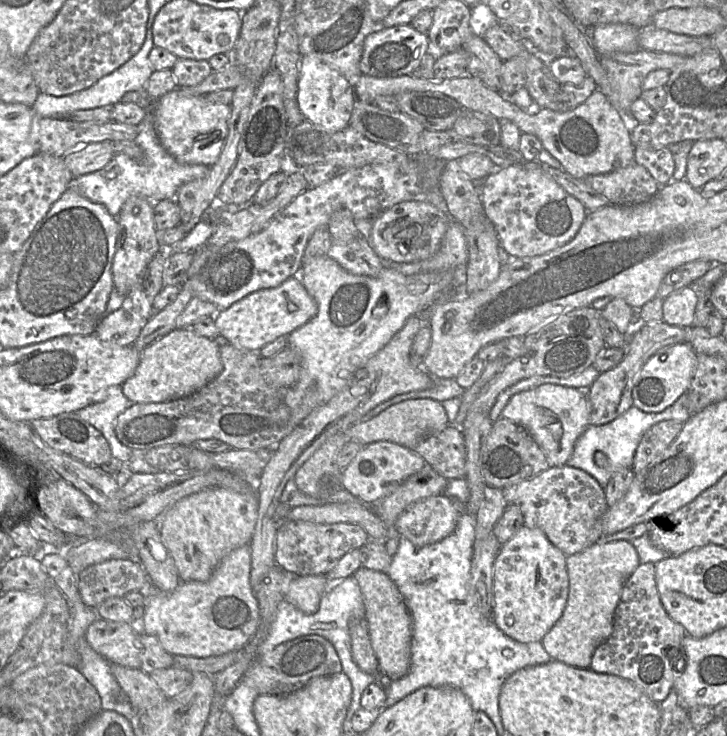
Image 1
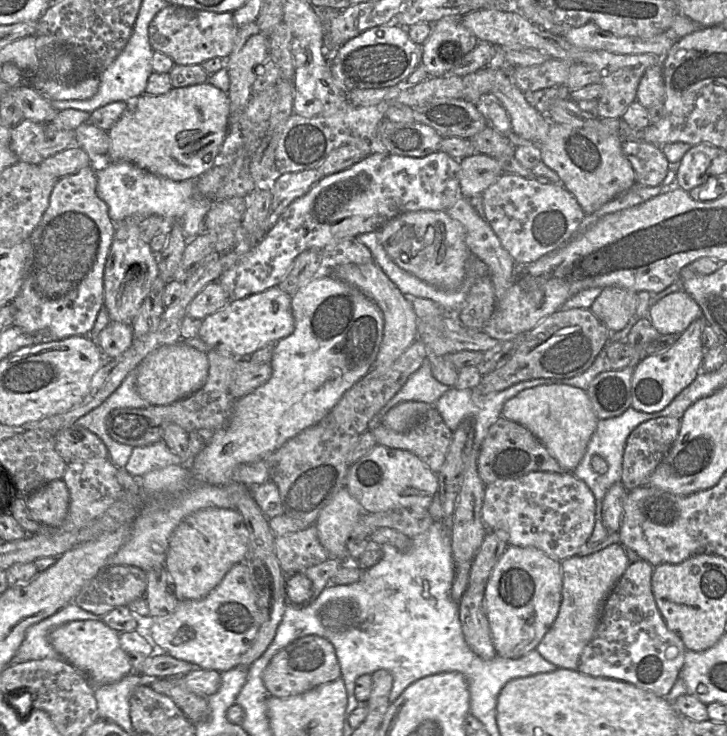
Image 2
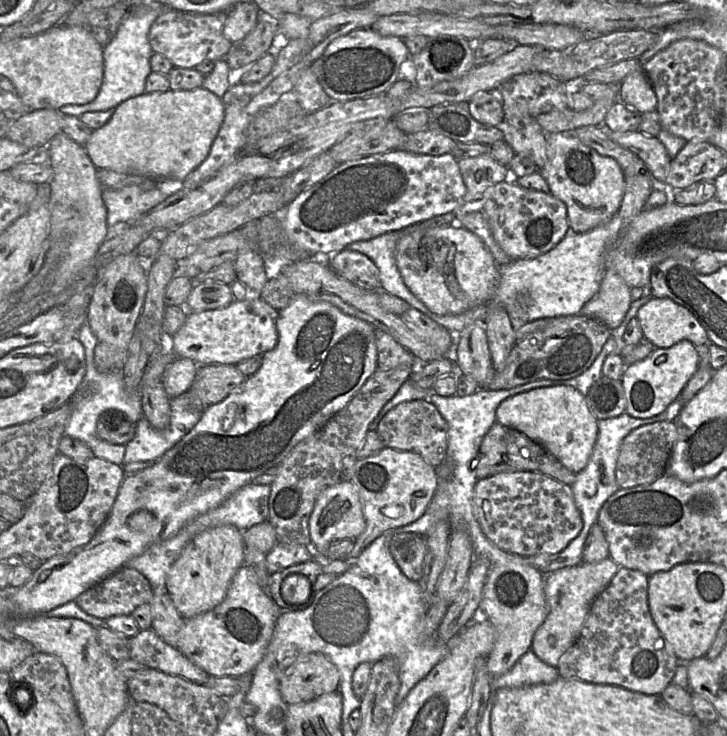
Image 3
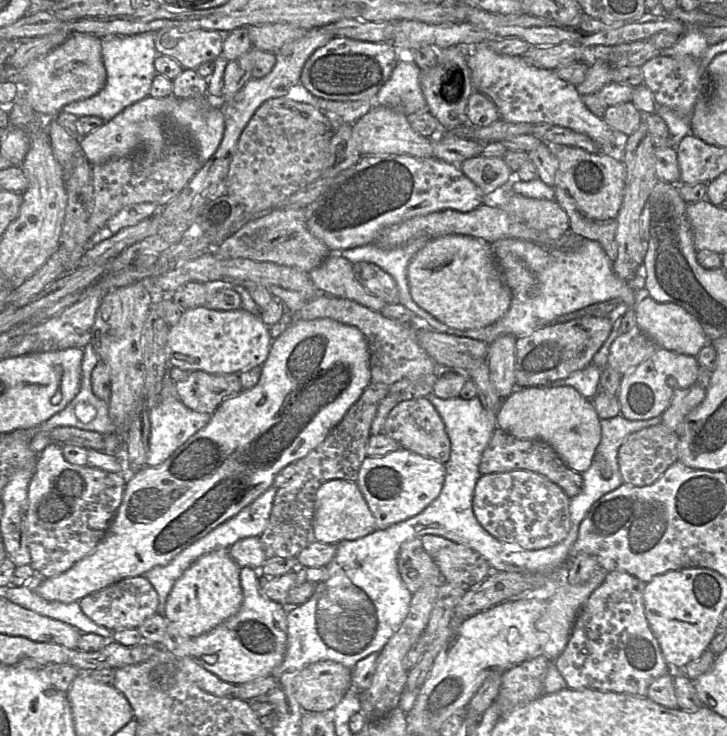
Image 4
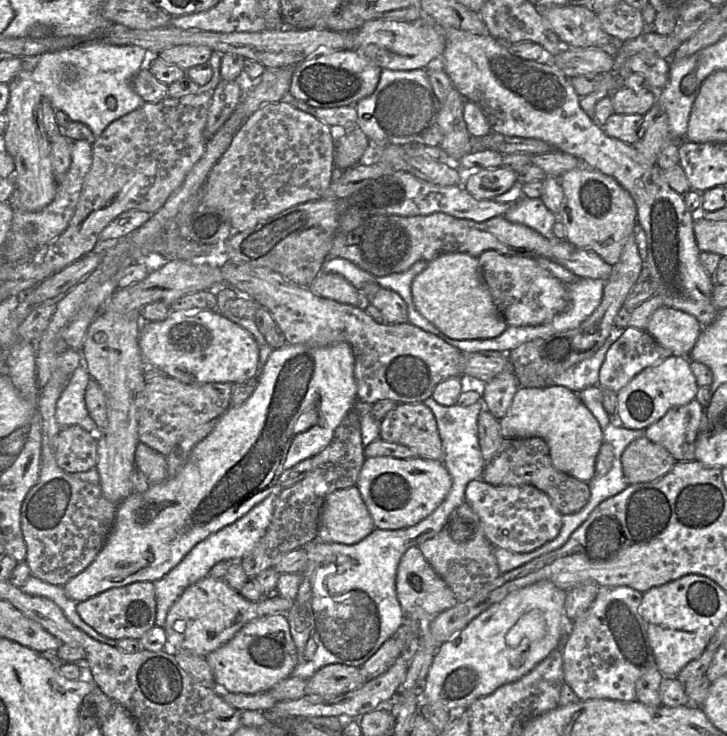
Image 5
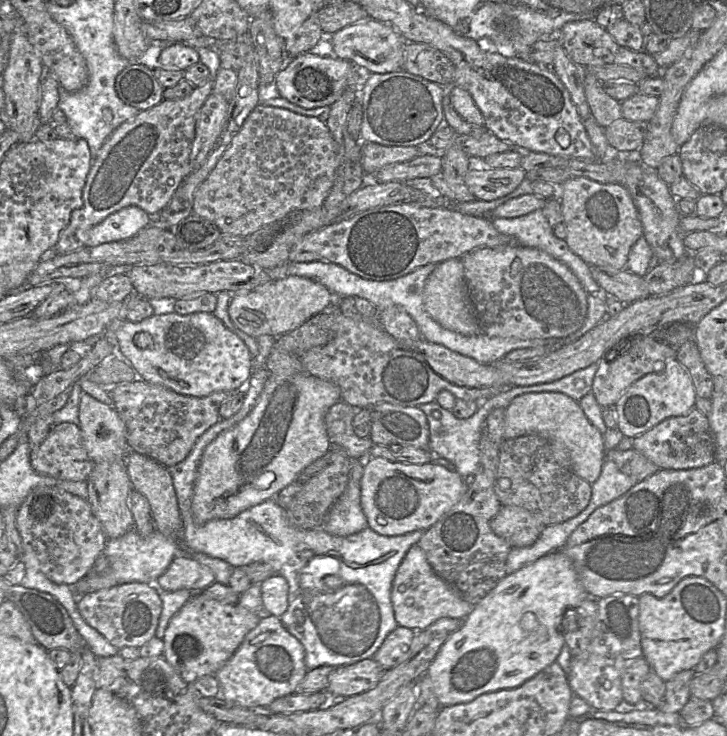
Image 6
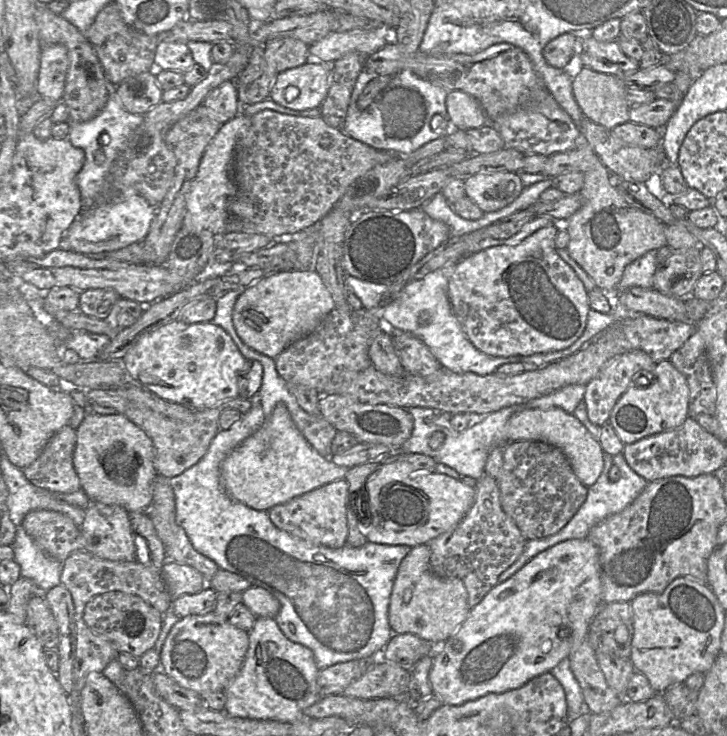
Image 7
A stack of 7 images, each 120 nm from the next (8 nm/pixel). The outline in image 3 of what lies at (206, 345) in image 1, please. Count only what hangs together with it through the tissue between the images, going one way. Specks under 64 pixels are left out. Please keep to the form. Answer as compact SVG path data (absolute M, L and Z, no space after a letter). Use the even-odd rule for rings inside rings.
M176 358L163 372L162 383L169 398L188 392L197 375L199 365L189 358Z

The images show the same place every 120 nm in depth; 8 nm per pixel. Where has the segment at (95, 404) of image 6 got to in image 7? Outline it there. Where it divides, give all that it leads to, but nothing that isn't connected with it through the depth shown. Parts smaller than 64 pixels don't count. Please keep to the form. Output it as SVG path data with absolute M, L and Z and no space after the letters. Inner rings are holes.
M86 390L71 392L73 401L87 409L76 429L73 465L80 479L81 489L91 502L118 505L127 512L148 513L152 502L152 485L157 471L154 465L155 448L151 438L126 416L115 413L100 415L89 409Z

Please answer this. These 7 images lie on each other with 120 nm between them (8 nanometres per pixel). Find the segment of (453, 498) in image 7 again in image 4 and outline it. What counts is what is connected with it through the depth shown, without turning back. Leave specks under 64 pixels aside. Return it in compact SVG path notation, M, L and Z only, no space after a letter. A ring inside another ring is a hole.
M399 448L385 456L367 456L362 462L356 484L360 489L377 530L410 519L426 509L440 494L446 476L442 463Z

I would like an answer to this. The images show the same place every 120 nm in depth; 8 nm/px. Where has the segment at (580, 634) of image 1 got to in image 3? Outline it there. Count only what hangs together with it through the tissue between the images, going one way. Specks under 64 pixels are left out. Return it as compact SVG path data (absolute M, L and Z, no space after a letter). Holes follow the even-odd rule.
M607 557L598 563L581 562L545 575L544 593L547 616L534 634L531 651L545 663L557 667L561 657L580 635L595 598L608 586L620 567Z

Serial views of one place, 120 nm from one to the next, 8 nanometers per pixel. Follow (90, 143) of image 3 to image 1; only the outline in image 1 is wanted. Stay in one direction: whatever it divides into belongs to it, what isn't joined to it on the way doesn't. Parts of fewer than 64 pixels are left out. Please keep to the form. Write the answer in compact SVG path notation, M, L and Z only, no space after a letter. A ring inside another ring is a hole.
M175 88L152 103L157 134L163 147L179 162L212 166L228 135L230 104L212 102L204 95L191 95Z

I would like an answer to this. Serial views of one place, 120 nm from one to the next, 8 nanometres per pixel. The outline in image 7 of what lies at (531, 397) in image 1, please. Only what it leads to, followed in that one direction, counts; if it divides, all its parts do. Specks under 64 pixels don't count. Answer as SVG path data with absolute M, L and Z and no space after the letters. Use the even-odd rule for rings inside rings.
M560 408L549 410L524 409L515 413L505 427L505 438L511 441L541 441L559 448L568 458L572 470L586 487L599 478L604 465L604 451L599 440L593 438L585 426L573 415Z

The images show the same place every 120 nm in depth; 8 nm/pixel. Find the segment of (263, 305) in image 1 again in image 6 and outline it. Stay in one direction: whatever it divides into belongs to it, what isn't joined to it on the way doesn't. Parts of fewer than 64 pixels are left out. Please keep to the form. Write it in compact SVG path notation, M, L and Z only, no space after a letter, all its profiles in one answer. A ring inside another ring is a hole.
M162 308L155 315L139 323L116 319L105 332L112 332L115 335L118 353L134 368L139 378L182 395L205 397L213 392L237 390L241 385L248 384L252 374L251 354L247 346L213 313L196 312L180 315L169 308Z

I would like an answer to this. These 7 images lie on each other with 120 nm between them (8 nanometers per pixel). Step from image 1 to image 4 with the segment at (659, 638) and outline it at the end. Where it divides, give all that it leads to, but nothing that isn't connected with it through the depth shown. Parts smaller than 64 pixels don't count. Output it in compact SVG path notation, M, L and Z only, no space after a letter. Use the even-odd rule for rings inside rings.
M625 573L607 574L603 583L590 595L581 608L564 651L555 660L558 671L571 689L594 689L646 697L650 684L667 674L668 664L645 618L643 594L646 583Z

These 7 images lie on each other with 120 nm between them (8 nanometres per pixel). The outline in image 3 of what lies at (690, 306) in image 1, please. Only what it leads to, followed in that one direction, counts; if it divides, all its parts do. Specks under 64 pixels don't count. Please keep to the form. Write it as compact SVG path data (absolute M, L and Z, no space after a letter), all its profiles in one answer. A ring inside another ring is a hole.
M652 298L638 310L636 318L641 325L644 340L652 343L655 348L669 348L682 340L689 340L696 347L711 344L706 330L694 315L670 298Z

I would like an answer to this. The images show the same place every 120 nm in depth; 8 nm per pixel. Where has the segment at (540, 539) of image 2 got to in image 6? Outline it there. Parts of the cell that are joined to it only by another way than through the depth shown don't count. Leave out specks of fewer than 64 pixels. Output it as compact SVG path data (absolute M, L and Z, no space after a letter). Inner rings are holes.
M502 506L490 526L512 548L533 545L546 527L533 513L517 506Z

